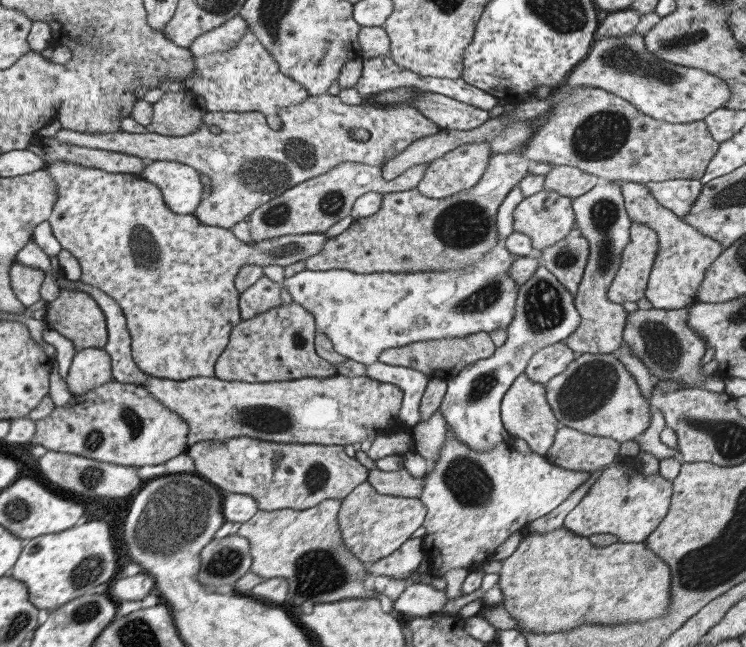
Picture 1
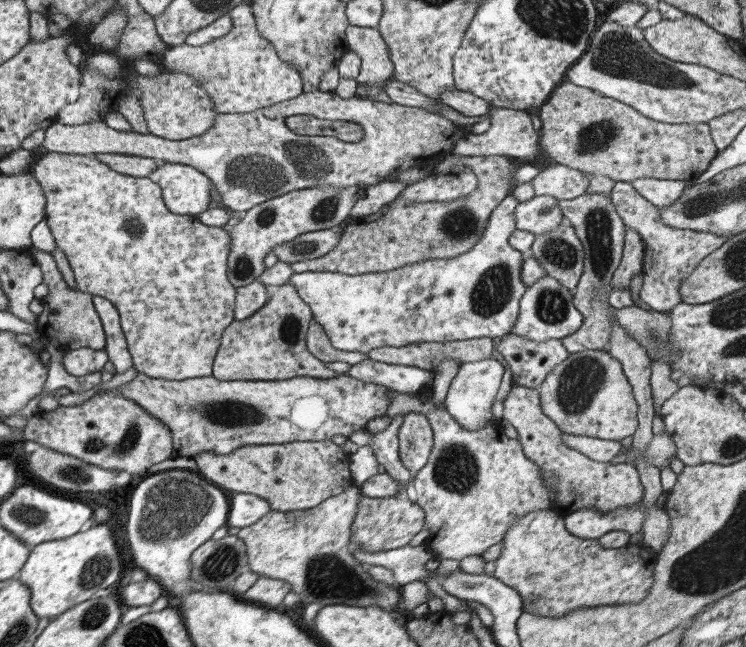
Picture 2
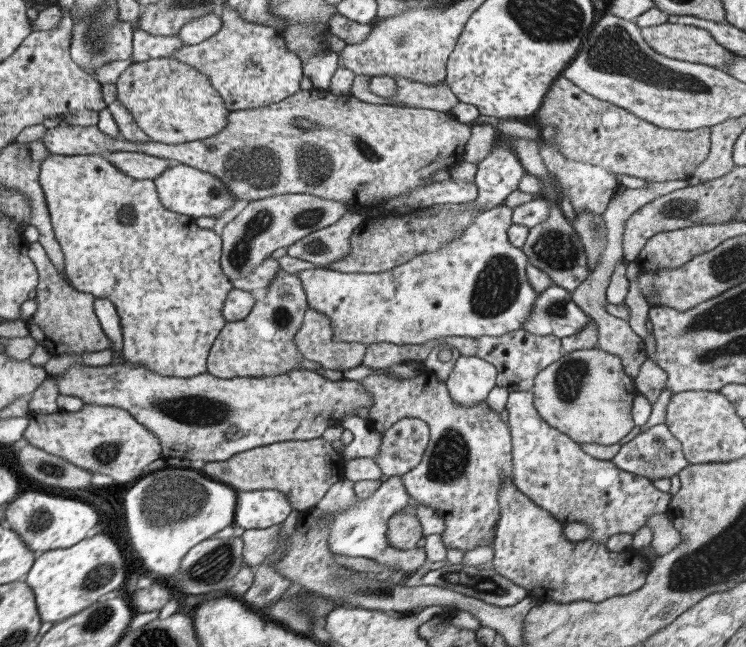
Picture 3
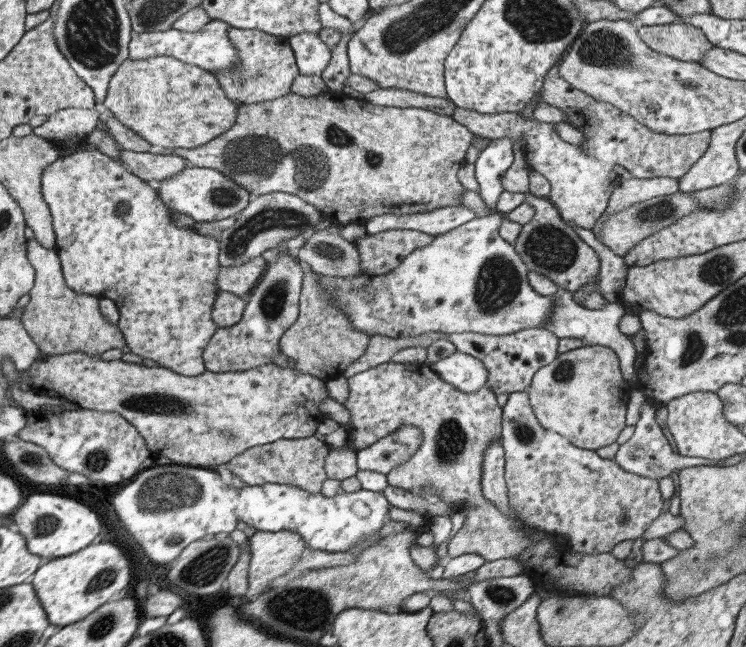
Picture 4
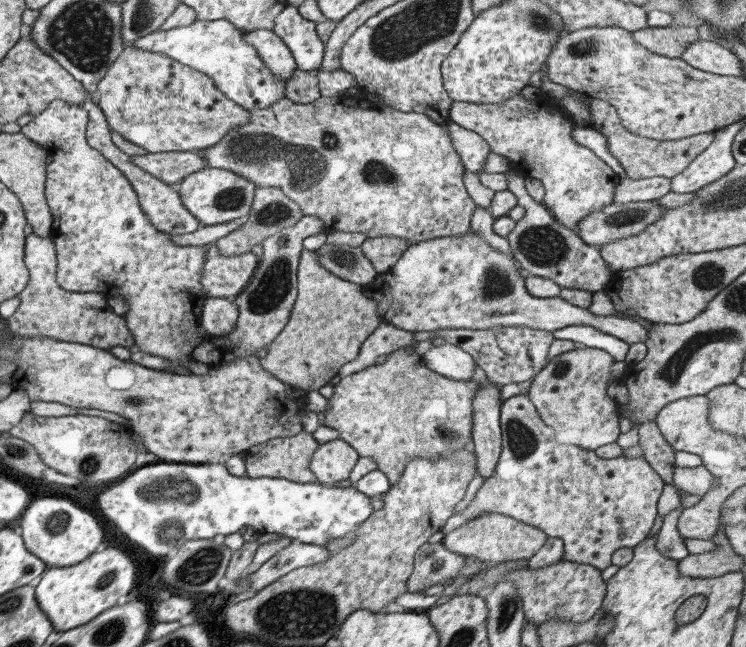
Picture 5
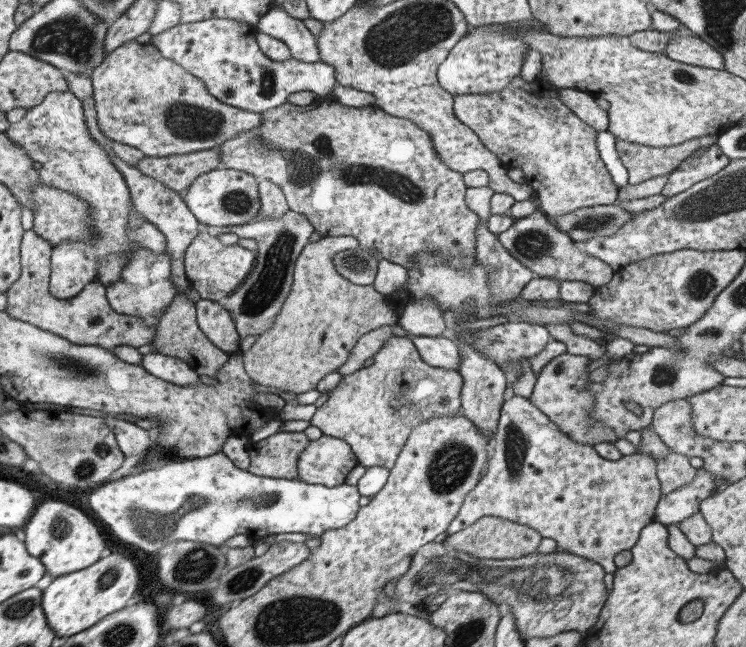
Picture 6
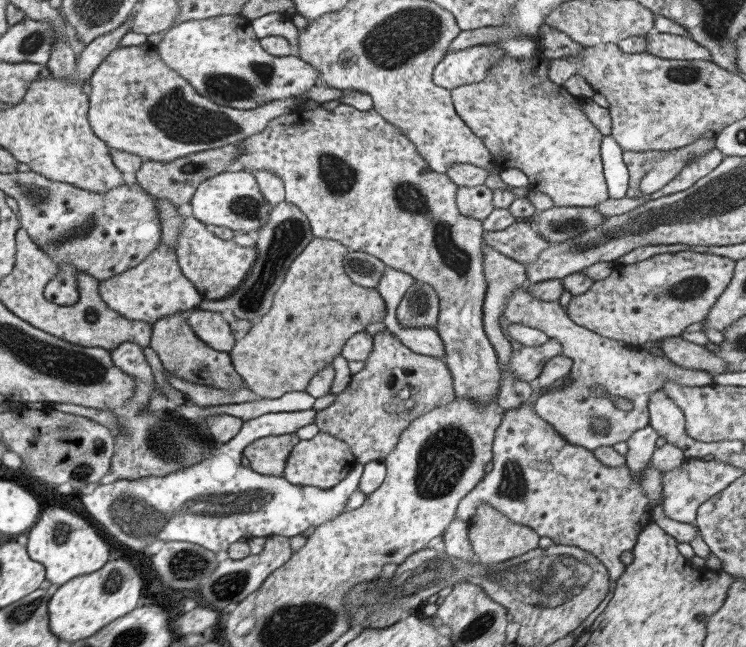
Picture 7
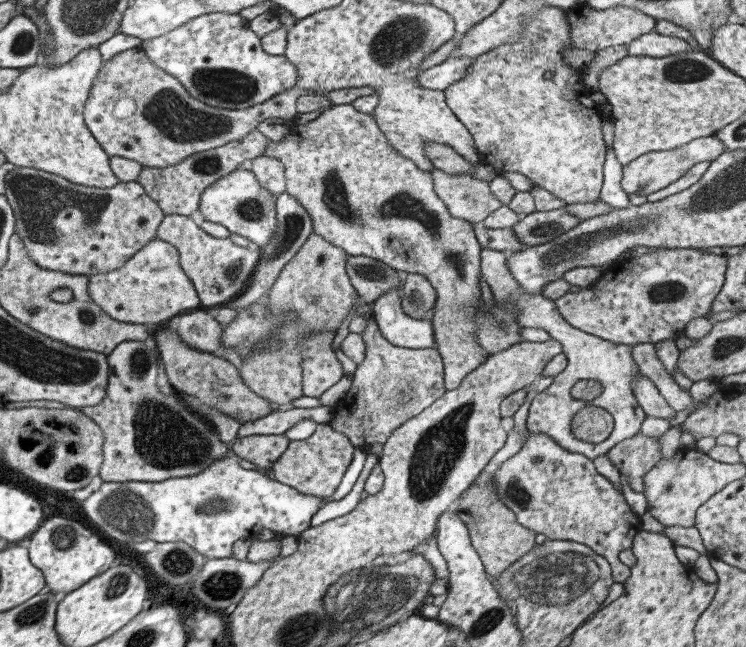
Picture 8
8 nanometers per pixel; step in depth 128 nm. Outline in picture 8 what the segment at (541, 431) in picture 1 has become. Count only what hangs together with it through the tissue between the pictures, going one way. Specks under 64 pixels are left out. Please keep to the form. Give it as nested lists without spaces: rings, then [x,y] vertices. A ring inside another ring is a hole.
[[[527,428],[526,434],[527,436],[525,436],[523,446],[519,448],[519,452],[513,454],[511,458],[507,458],[503,461],[491,476],[492,482],[494,482],[494,488],[496,488],[494,490],[496,492],[496,497],[514,514],[517,523],[522,527],[528,528],[536,534],[544,534],[544,536],[549,540],[569,540],[571,542],[584,544],[585,546],[588,546],[592,552],[606,558],[610,572],[612,573],[612,582],[622,583],[629,576],[630,568],[625,566],[619,560],[618,554],[622,550],[631,548],[633,537],[637,534],[637,531],[641,529],[640,518],[631,511],[631,508],[627,505],[625,499],[623,499],[623,495],[615,489],[615,486],[613,486],[607,478],[595,471],[593,463],[585,458],[585,456],[581,456],[581,454],[577,453],[565,452],[563,448],[559,448],[557,447],[557,444],[554,444],[554,440],[551,439],[550,436],[545,434],[539,433],[537,435],[532,435]]]

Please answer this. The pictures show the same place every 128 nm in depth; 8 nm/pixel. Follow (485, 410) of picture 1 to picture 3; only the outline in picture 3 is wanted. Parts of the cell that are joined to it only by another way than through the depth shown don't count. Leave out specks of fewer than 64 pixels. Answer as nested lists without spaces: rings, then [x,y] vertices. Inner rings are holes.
[[[551,284],[538,293],[520,328],[531,334],[562,339],[575,335],[589,319],[571,300],[571,292]],[[459,355],[444,384],[453,403],[469,407],[485,401],[495,381],[492,364],[475,355]]]

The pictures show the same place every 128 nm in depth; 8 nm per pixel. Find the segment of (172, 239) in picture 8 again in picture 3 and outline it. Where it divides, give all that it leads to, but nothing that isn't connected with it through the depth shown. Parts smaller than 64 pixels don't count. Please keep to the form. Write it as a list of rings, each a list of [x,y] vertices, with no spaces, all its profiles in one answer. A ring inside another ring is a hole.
[[[269,256],[259,266],[253,268],[246,278],[232,279],[230,282],[232,288],[250,292],[256,300],[264,296],[269,283],[280,271],[278,262]]]

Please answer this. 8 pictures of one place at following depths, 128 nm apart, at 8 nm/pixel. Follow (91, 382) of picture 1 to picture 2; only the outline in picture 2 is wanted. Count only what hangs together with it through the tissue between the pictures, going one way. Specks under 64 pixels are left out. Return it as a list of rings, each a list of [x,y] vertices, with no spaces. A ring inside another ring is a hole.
[[[78,348],[64,353],[62,365],[71,376],[85,376],[100,372],[107,361],[108,356],[103,349]]]

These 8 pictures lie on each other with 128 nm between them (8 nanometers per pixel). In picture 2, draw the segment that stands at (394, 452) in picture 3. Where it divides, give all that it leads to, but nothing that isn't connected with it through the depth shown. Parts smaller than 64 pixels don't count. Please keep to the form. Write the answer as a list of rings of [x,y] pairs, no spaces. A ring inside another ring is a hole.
[[[411,412],[405,415],[397,433],[397,455],[411,473],[425,466],[432,446],[432,428],[425,416]]]

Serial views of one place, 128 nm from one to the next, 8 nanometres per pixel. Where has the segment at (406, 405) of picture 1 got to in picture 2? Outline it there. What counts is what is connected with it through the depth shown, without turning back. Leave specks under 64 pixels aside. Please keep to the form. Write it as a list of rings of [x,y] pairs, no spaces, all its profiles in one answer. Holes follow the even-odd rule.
[[[364,358],[352,364],[347,373],[351,378],[363,383],[377,383],[395,393],[413,395],[432,385],[432,373],[415,366],[386,365],[376,360]],[[395,416],[393,420],[390,420],[389,426],[386,429],[377,433],[370,433],[371,440],[366,444],[366,446],[371,448],[371,452],[375,454],[375,458],[379,463],[387,468],[388,475],[402,484],[402,490],[396,496],[403,496],[405,486],[412,475],[401,464],[399,455],[397,455],[397,433],[403,418],[404,416]]]

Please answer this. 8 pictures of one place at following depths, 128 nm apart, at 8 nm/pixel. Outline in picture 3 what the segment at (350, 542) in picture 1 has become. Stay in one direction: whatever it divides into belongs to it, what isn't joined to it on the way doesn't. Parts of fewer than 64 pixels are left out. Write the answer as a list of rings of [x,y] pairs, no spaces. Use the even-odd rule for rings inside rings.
[[[408,508],[394,512],[387,520],[386,539],[396,549],[408,552],[415,550],[415,543],[423,537],[420,524]]]

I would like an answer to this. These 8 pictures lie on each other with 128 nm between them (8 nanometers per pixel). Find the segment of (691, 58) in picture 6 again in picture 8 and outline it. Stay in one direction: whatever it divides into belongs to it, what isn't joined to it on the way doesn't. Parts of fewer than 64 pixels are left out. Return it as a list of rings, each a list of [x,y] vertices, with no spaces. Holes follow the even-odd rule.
[[[654,30],[637,37],[627,44],[627,56],[650,56],[661,58],[677,53],[689,53],[696,48],[673,36],[661,36]]]

